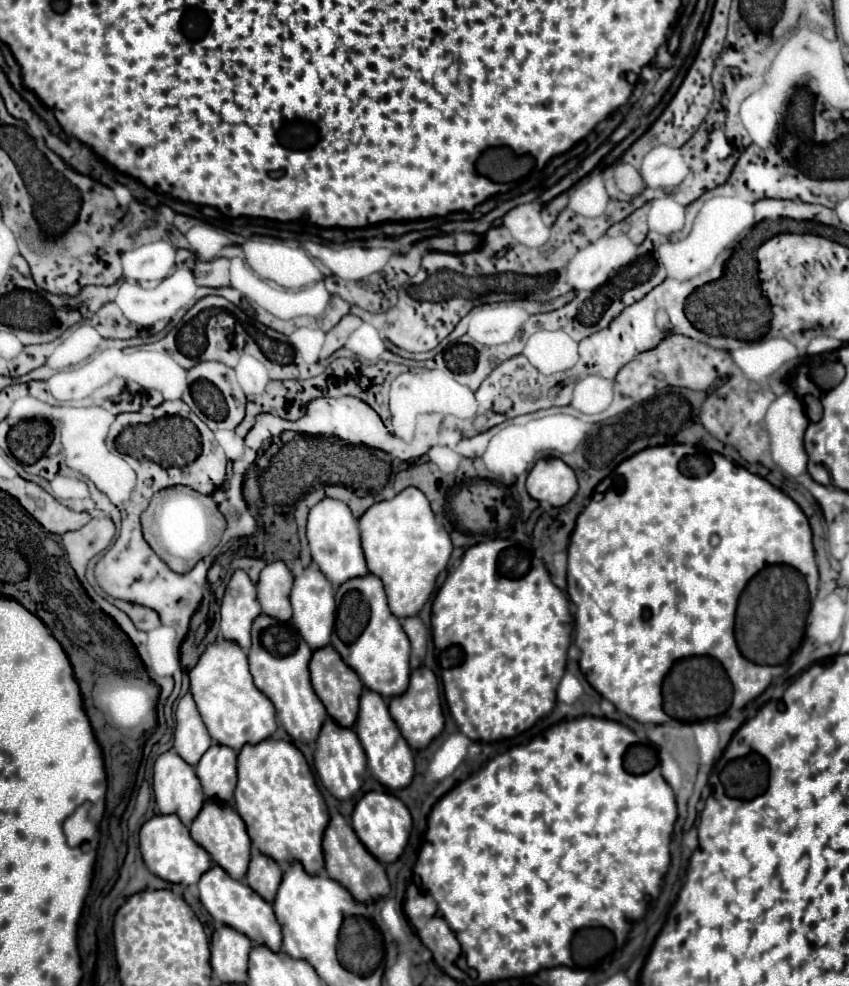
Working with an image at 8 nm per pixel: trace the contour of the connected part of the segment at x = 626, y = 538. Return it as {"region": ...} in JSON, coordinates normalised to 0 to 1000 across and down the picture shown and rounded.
{"region":[[[784,450],[784,452],[770,452],[761,454],[759,458],[751,458],[749,462],[742,462],[735,467],[726,479],[716,485],[711,485],[697,505],[695,511],[686,517],[686,521],[678,527],[678,535],[674,540],[674,548],[669,554],[668,597],[671,609],[678,613],[678,647],[676,653],[683,659],[683,677],[690,686],[690,690],[711,706],[716,708],[730,722],[740,724],[742,728],[756,732],[756,734],[782,734],[789,730],[789,726],[780,720],[780,690],[787,684],[789,675],[810,665],[843,665],[853,677],[857,677],[857,686],[865,694],[865,710],[862,718],[869,720],[890,706],[895,706],[912,686],[919,686],[925,677],[922,675],[898,675],[886,673],[879,669],[869,659],[865,645],[866,623],[869,609],[874,599],[879,596],[881,588],[888,582],[900,576],[900,572],[928,572],[935,576],[942,576],[953,594],[963,590],[963,576],[961,576],[960,560],[956,552],[956,539],[952,525],[942,517],[942,513],[912,495],[905,487],[883,481],[879,475],[867,473],[865,469],[855,467],[850,460],[832,458],[832,456],[815,456],[810,458],[806,450]]]}

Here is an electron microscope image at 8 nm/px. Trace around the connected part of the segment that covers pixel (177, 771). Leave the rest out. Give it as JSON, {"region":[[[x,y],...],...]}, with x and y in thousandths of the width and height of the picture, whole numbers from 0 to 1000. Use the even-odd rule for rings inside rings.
{"region":[[[205,761],[191,765],[181,775],[181,807],[184,807],[184,819],[188,826],[207,826],[217,838],[224,838],[226,832],[238,822],[243,807],[236,799],[236,791],[231,789],[231,783],[224,775],[219,775]]]}

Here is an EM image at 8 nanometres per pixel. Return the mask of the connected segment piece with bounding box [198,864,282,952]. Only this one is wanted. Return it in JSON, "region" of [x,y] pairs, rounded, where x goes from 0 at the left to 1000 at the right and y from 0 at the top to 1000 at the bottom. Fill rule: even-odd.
{"region":[[[250,878],[233,895],[233,903],[236,903],[236,915],[240,917],[240,921],[245,923],[245,927],[285,945],[287,949],[292,949],[299,957],[313,959],[320,966],[330,966],[332,957],[330,957],[330,937],[325,937],[325,929],[320,925],[320,917],[316,917],[313,913],[309,913],[302,905],[297,905],[297,901],[292,901],[287,895],[273,892],[259,878]]]}

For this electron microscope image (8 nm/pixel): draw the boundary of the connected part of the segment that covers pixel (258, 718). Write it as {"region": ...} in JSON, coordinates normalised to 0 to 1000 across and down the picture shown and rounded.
{"region":[[[257,649],[243,657],[233,673],[224,680],[224,702],[254,755],[283,763],[287,755],[316,751],[327,738],[323,714],[297,692],[290,661],[271,649]]]}

